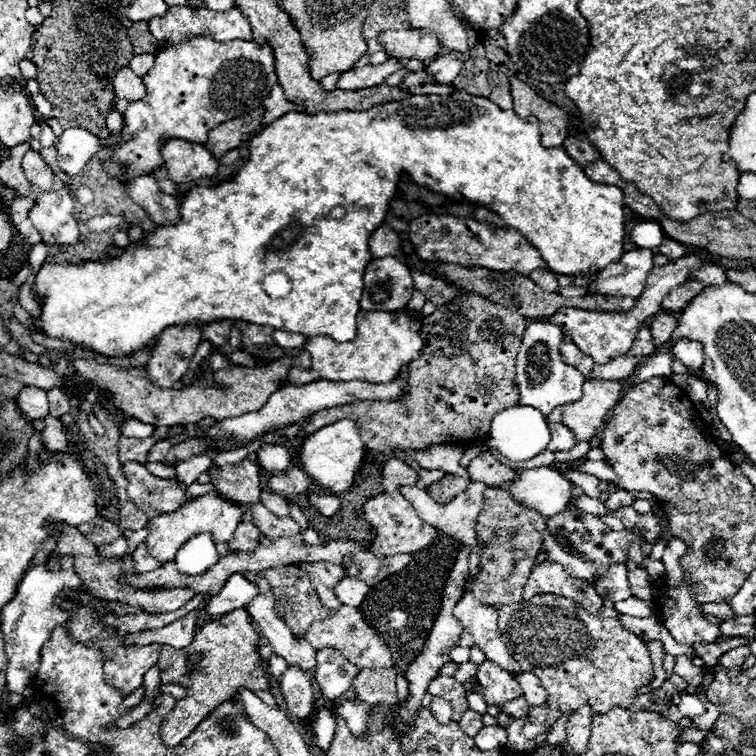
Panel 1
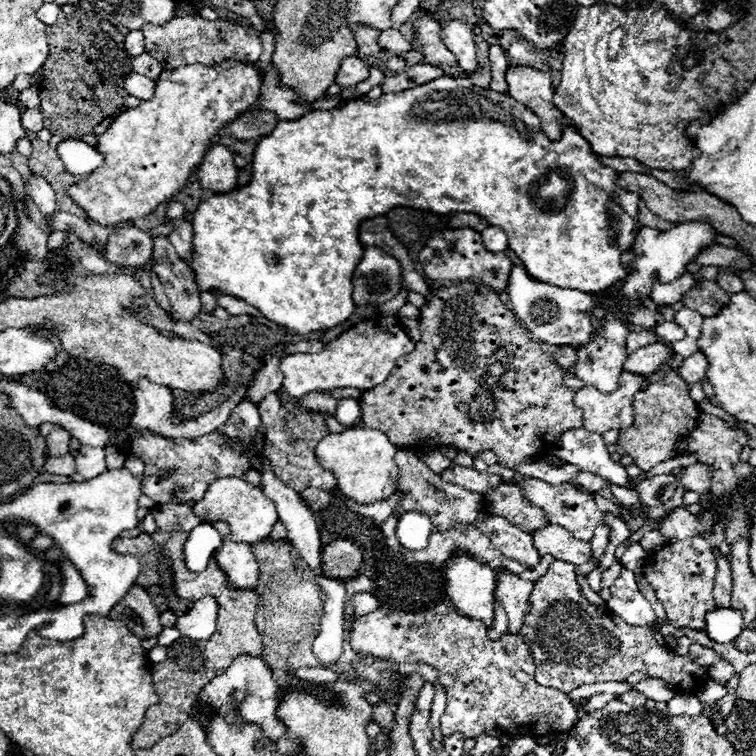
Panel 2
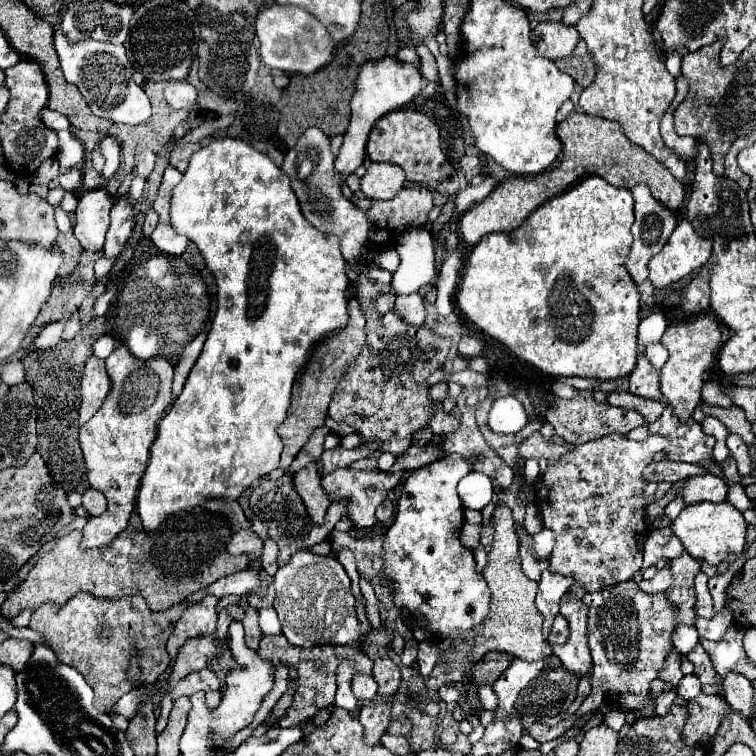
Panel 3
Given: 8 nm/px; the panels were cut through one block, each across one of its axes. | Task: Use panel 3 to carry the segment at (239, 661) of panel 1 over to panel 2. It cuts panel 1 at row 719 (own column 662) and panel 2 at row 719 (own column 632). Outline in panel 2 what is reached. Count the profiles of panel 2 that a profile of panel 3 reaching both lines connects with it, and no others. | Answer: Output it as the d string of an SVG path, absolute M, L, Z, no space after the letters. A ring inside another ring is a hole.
M170 534L170 570L172 570L172 578L174 578L176 596L192 602L206 594L216 596L216 600L220 604L218 628L216 628L214 636L210 636L208 640L178 638L176 642L172 642L168 646L166 662L152 666L152 680L156 686L156 694L160 696L160 702L156 706L148 708L142 728L136 730L136 736L132 738L132 746L136 750L154 746L164 736L174 734L184 724L184 720L188 720L188 714L190 714L192 706L196 704L198 694L204 688L204 684L208 684L208 680L212 680L214 676L220 676L232 664L234 658L238 658L242 654L262 656L262 640L260 640L260 634L254 624L254 614L256 614L256 606L258 606L256 592L228 590L226 576L218 568L216 562L208 564L208 568L200 574L188 572L184 568L184 560L182 560L182 534Z

